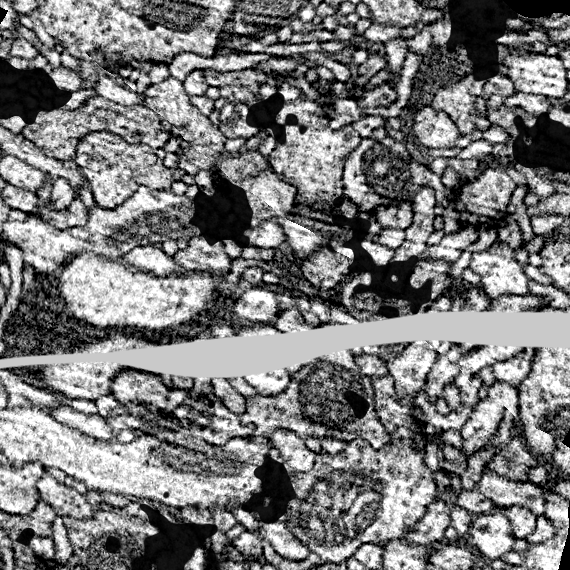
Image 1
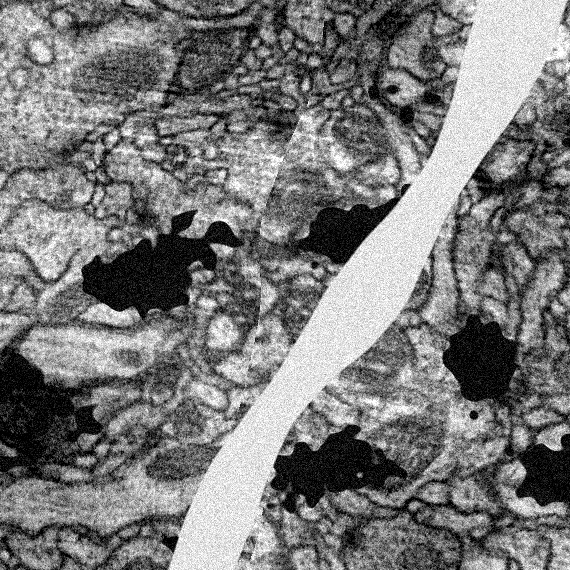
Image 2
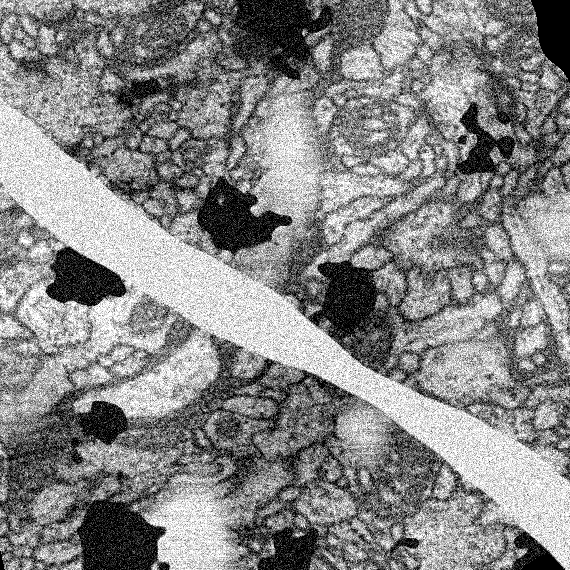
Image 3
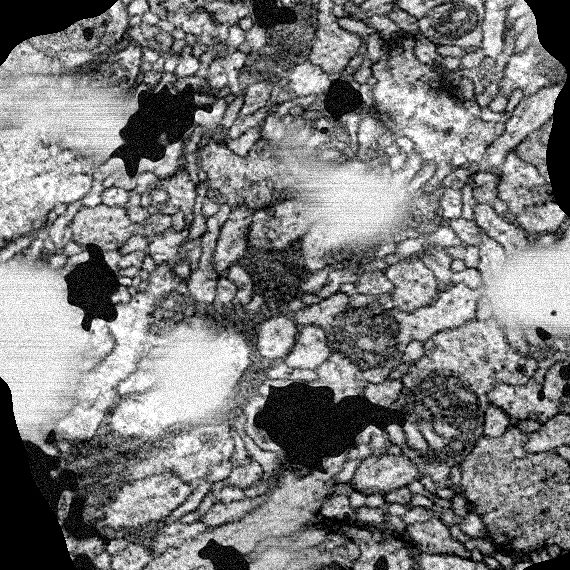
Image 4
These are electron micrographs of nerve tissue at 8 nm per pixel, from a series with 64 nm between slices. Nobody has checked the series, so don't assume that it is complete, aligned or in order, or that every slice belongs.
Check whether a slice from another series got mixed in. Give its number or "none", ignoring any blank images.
none

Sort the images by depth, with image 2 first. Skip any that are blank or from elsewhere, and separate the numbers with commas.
2, 1, 4, 3

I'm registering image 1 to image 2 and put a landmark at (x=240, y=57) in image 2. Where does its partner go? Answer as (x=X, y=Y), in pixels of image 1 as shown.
(x=297, y=11)

